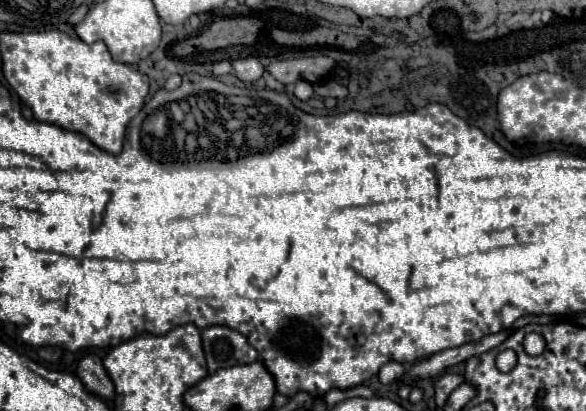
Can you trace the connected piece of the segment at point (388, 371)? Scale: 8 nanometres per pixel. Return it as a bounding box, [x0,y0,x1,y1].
[379,361,404,385]

